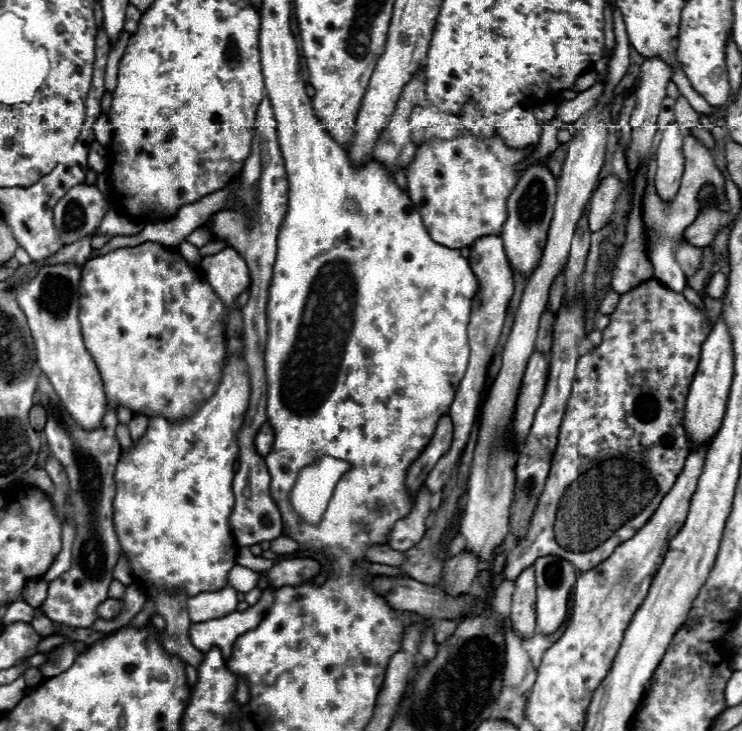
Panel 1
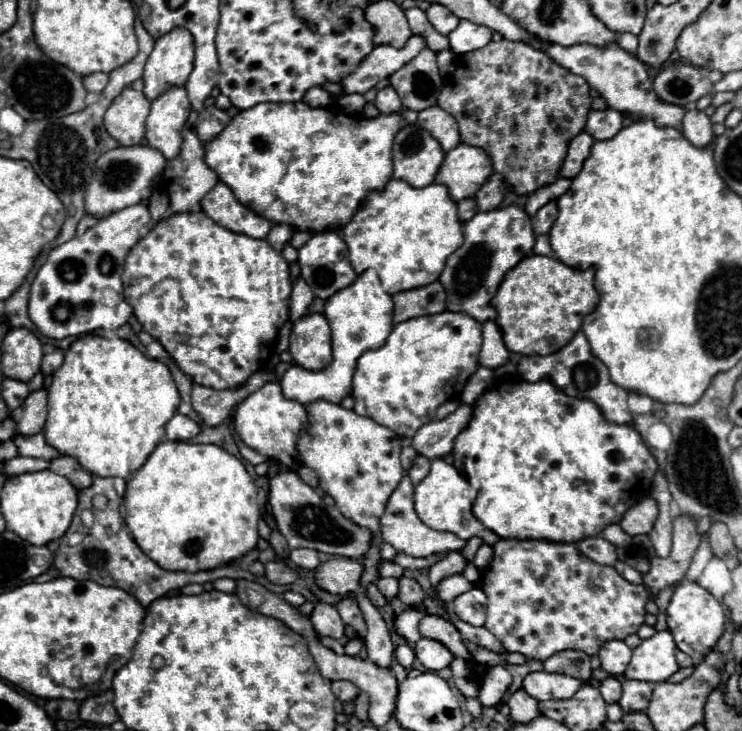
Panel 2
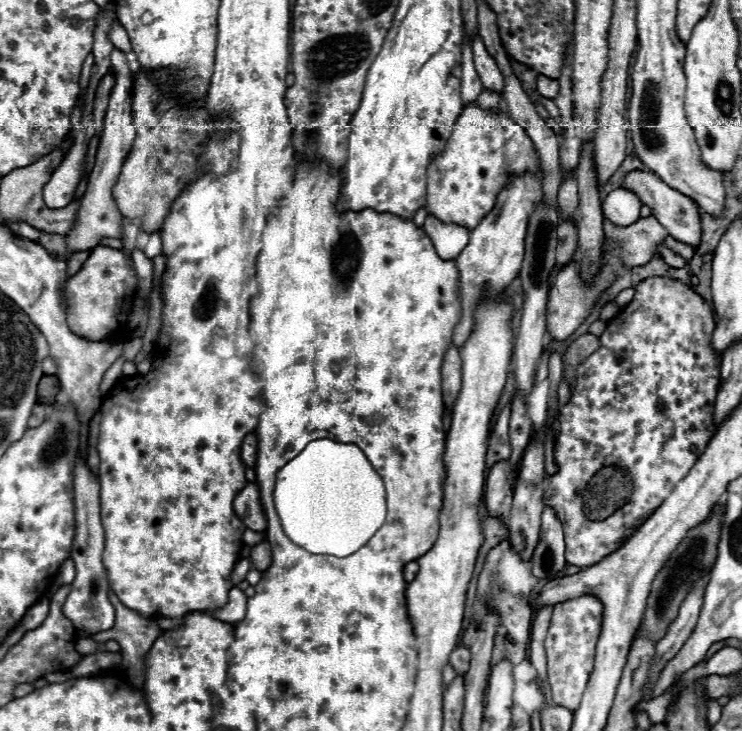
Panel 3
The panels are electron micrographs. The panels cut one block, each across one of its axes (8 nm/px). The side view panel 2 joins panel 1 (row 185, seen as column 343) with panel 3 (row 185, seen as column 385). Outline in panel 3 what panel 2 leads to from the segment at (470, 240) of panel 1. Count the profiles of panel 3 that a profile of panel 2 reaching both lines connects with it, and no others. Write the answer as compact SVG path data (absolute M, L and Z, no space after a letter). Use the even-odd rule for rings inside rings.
M472 102L462 108L450 142L430 160L424 208L444 224L458 224L474 230L474 226L494 208L498 190L524 172L542 176L540 156L524 128L510 122L500 110L482 110ZM632 170L626 174L624 178L624 186L626 190L638 194L638 198L652 208L652 214L658 218L658 222L662 222L662 226L670 232L672 238L680 240L680 242L686 242L686 244L692 244L694 248L700 244L700 238L702 238L702 220L700 220L700 206L690 198L690 196L684 196L682 192L666 186L656 174L648 172L648 170Z

